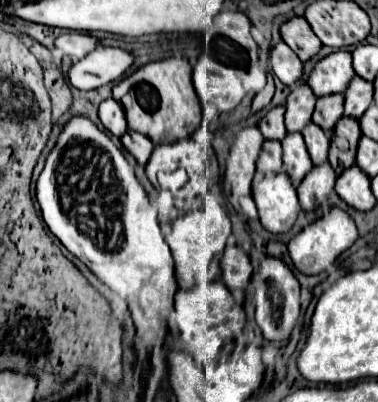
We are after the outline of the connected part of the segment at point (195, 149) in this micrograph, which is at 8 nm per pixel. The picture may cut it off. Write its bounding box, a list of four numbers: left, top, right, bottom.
[146,138,206,186]

